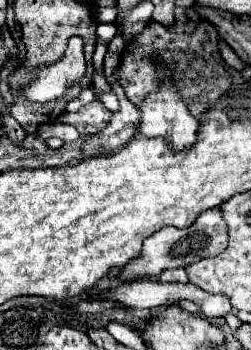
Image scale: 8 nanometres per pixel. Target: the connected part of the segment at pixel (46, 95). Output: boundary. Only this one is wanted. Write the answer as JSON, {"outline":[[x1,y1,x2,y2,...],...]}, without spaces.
{"outline":[[71,37,67,51,59,63,53,63,49,67,41,67,37,73,37,79,29,83,23,93,31,101,47,103,63,95,71,83,79,81,85,73,85,59,83,59,83,39]]}

